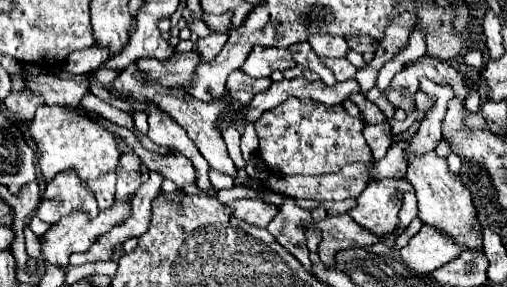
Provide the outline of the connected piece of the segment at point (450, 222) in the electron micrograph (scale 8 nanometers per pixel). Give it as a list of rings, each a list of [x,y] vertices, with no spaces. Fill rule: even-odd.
[[[435,151],[425,155],[407,153],[407,175],[405,179],[415,187],[419,201],[419,217],[423,223],[429,223],[441,231],[445,231],[455,241],[467,245],[469,249],[481,249],[481,227],[477,225],[471,193],[461,181],[459,173],[451,173],[447,159],[439,157]]]

